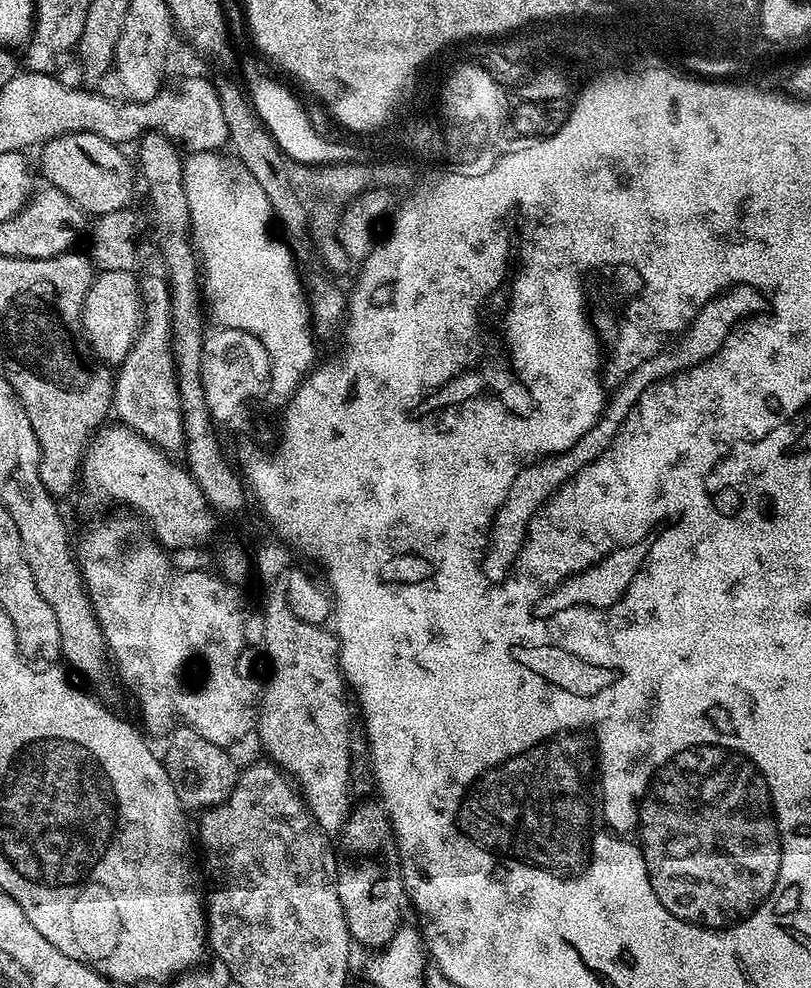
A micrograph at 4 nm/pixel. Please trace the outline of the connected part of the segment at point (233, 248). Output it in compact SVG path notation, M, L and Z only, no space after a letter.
M219 151L191 153L184 160L184 185L192 219L190 235L202 265L202 292L206 297L207 311L210 316L212 311L219 327L249 331L261 340L271 360L274 392L287 398L308 375L317 357L312 345L314 325L310 319L306 284L296 273L297 257L291 247L272 233L274 217L270 198L266 190L254 182L243 164L232 158L227 160Z

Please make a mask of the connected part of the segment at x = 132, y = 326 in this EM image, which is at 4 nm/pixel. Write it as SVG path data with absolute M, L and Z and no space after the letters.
M126 270L97 271L92 277L92 285L84 299L84 308L80 311L80 320L84 324L84 335L95 356L109 366L119 366L126 358L130 346L136 340L136 335L140 333L142 305L137 277Z

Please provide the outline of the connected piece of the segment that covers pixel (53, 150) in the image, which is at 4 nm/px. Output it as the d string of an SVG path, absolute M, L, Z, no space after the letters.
M62 133L45 139L40 152L40 172L53 188L62 190L89 217L105 216L114 210L129 207L132 200L133 161L124 157L119 143L112 143L98 134Z

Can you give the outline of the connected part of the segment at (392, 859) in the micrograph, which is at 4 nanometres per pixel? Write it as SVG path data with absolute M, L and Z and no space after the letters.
M372 798L357 803L349 811L348 821L344 823L338 839L338 896L342 898L348 929L357 945L365 944L371 950L380 950L390 943L401 928L400 911L404 904L406 908L400 853L396 850L396 835L392 832L392 823L383 803Z

